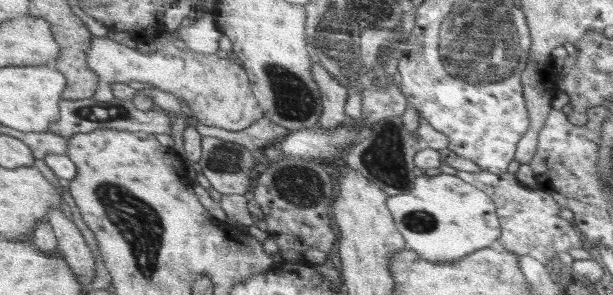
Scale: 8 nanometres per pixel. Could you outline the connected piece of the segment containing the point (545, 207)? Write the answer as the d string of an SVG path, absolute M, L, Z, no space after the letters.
M456 166L456 176L465 180L466 183L473 184L474 187L481 188L484 194L493 201L501 230L498 243L506 251L532 256L532 259L540 261L546 268L554 256L557 256L556 253L583 247L582 233L575 229L572 221L559 217L562 208L548 195L548 192L539 188L533 190L522 185L516 176L509 172L495 174L481 170L471 173Z

